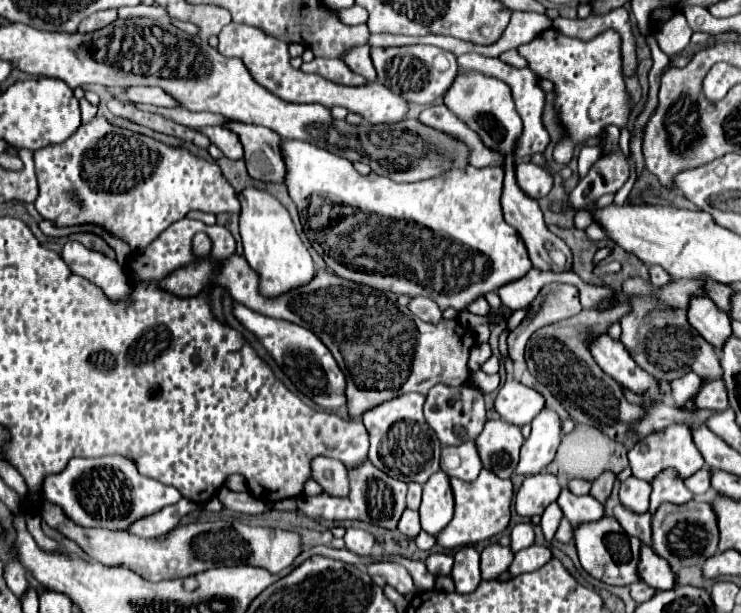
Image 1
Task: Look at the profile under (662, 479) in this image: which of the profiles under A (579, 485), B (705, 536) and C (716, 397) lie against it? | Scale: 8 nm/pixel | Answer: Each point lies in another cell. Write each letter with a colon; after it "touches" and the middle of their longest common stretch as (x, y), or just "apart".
A: apart
B: touches (672, 502)
C: apart

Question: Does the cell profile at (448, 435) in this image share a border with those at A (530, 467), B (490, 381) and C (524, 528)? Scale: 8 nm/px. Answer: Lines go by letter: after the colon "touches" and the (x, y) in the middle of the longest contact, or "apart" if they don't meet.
A: apart
B: touches (476, 387)
C: apart

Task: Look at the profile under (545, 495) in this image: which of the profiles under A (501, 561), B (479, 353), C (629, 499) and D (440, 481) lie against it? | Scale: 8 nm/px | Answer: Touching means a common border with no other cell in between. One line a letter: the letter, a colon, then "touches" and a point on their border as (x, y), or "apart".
A: apart
B: apart
C: apart
D: apart

